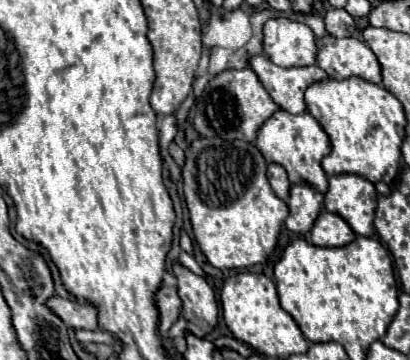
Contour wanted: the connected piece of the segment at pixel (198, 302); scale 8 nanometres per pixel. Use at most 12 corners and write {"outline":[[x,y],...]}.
{"outline":[[173,263],[183,303],[169,337],[203,337],[217,323],[215,293],[203,277]]}

